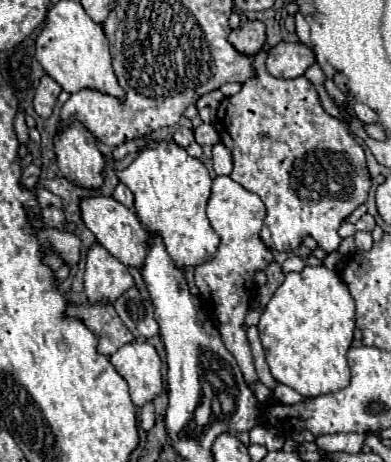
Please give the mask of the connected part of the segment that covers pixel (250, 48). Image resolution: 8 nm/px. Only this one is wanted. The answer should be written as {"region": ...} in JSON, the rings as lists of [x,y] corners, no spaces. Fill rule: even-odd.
{"region":[[[246,21],[230,33],[230,43],[246,55],[256,55],[266,41],[266,27],[260,21]]]}

